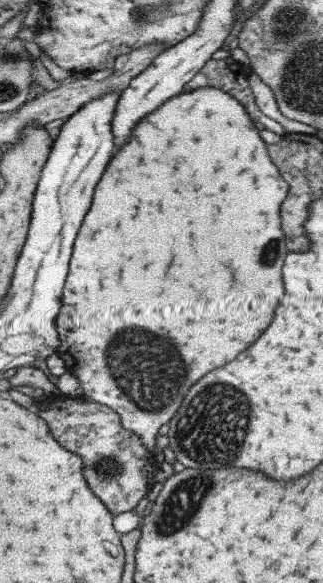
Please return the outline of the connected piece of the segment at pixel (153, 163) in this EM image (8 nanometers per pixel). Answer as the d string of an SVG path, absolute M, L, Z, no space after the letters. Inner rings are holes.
M204 87L172 97L166 101L166 107L160 105L146 119L138 119L128 143L114 155L102 173L91 197L92 205L89 205L90 209L85 213L73 241L68 274L62 286L62 303L55 321L59 341L57 355L65 369L78 379L82 395L112 409L118 415L121 426L138 434L142 444L154 454L158 428L167 424L176 413L188 387L208 371L230 363L240 351L256 341L272 321L276 303L284 293L280 269L286 255L286 245L278 245L282 239L278 209L288 187L279 171L270 163L258 132L252 127L242 105L223 90Z

